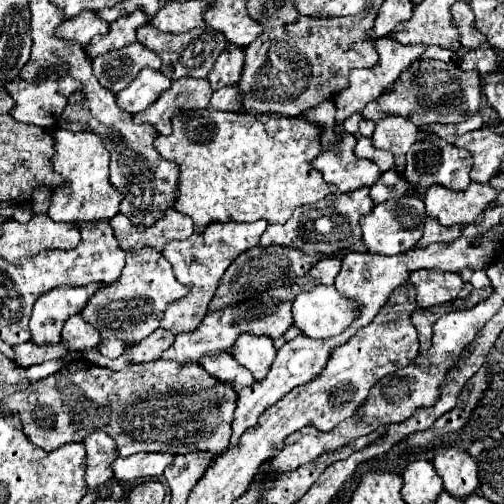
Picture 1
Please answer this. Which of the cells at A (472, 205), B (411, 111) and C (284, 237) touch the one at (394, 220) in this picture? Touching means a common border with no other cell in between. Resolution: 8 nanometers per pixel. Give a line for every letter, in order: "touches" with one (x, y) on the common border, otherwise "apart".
A: touches (424, 205)
B: apart
C: touches (360, 220)

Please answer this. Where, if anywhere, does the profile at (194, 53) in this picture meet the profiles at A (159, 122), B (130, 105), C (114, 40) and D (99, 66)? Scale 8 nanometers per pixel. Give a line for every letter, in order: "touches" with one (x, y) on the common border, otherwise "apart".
A: touches (189, 76)
B: touches (165, 75)
C: touches (137, 29)
D: touches (151, 52)

